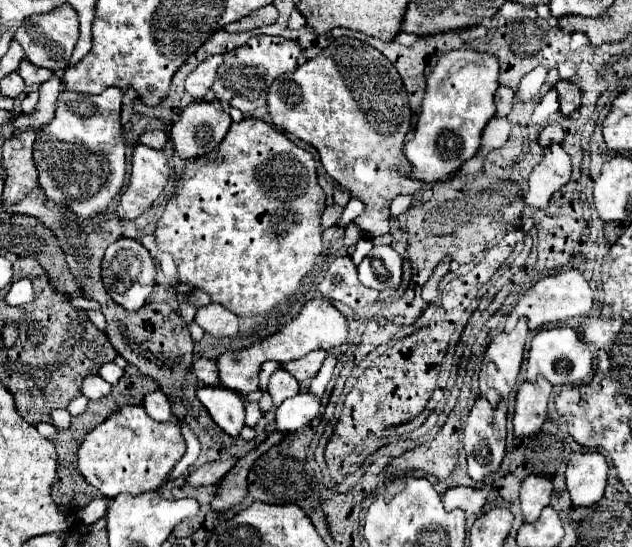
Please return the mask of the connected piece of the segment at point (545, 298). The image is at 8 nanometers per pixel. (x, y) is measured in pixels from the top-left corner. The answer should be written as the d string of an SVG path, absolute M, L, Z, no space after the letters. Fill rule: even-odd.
M569 270L569 272L561 272L561 274L553 274L553 276L545 276L541 278L535 286L531 286L519 300L515 314L517 316L525 316L529 320L529 330L539 330L569 318L577 318L583 316L591 310L593 304L593 292L587 284L587 280L583 278L583 274L579 270Z

